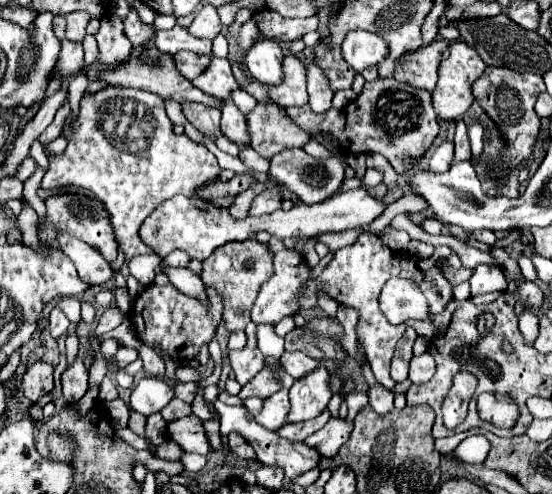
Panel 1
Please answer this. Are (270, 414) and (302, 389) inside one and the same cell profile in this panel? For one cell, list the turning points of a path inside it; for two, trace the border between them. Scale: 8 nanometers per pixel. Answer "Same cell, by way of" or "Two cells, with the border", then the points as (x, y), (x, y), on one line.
Two cells, with the border (286, 423), (286, 417), (289, 415), (291, 411), (291, 401), (289, 399), (290, 390)

